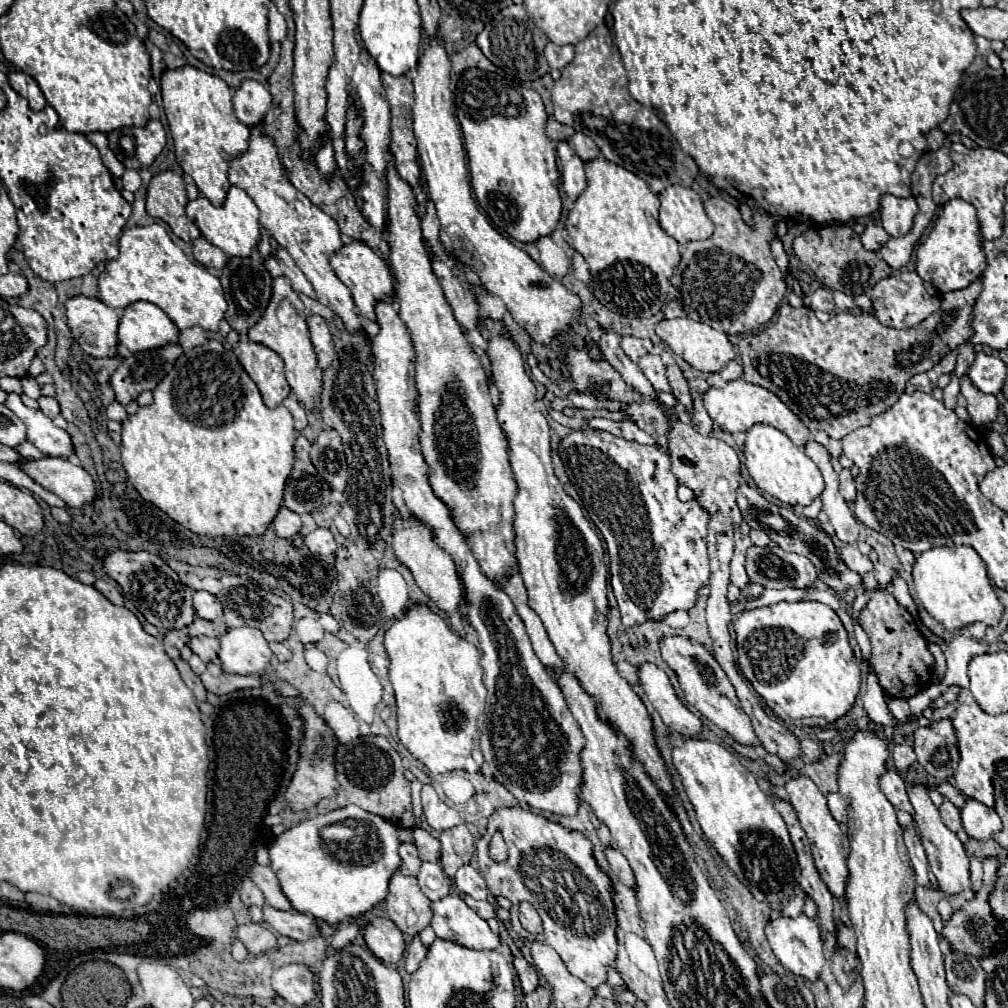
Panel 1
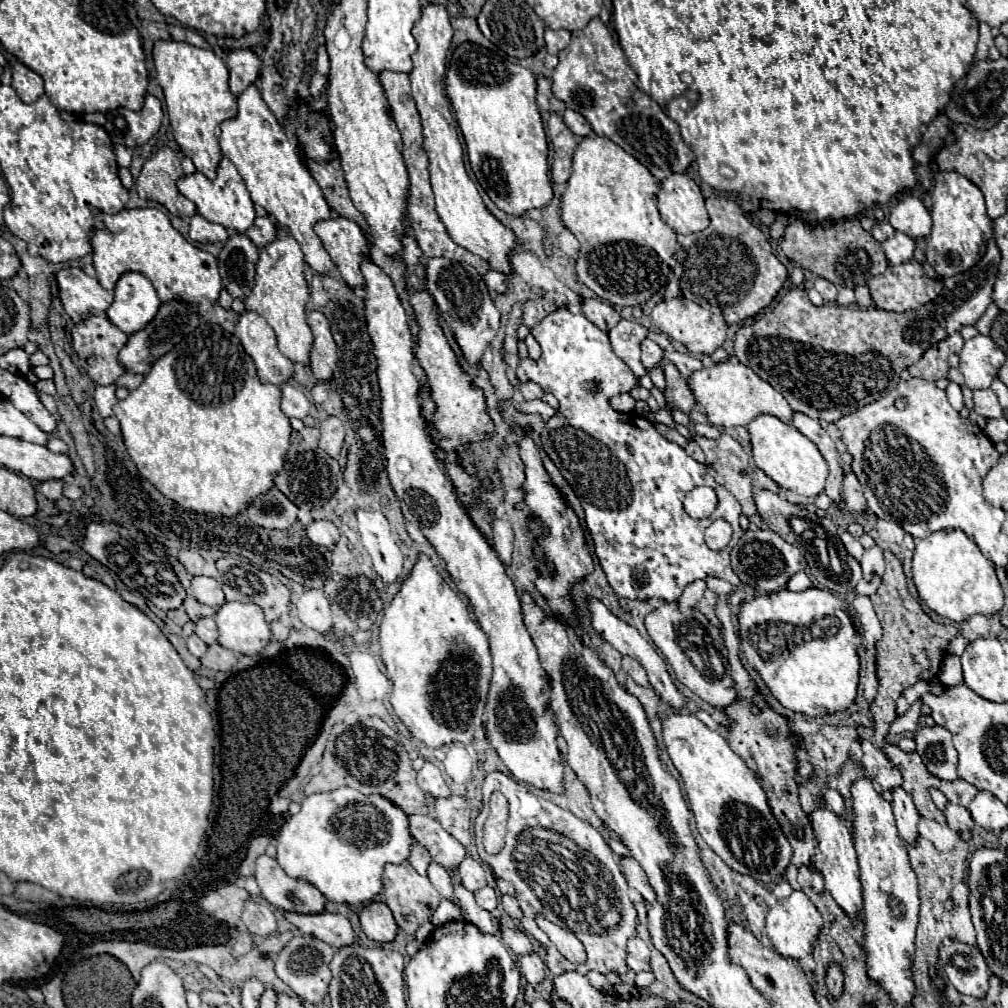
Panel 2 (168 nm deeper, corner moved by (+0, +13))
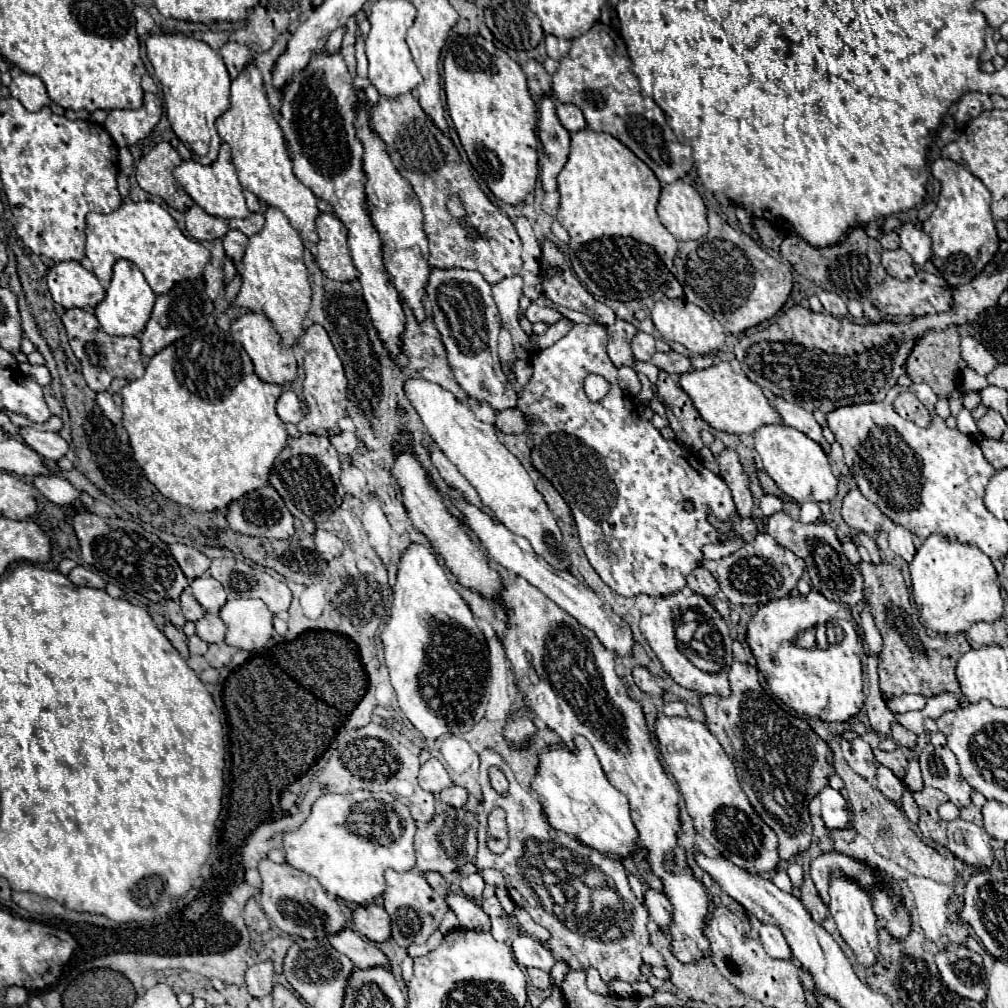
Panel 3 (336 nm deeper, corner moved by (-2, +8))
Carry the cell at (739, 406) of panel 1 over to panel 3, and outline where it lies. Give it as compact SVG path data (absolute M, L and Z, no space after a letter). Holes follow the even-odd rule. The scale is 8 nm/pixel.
M725 361L711 365L707 369L693 369L679 377L679 387L691 397L699 415L717 431L725 433L753 433L763 425L781 423L777 411L773 411L769 399L757 383L751 383L745 373L733 371Z

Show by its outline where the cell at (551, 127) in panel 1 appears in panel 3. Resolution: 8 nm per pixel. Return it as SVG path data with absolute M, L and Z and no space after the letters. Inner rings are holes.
M531 59L531 61L523 63L523 71L527 75L527 85L533 95L541 97L545 93L551 93L551 75L543 69L541 63Z

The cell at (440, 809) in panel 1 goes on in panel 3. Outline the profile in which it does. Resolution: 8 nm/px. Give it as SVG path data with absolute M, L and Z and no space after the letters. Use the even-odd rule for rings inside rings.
M431 757L427 763L421 765L421 769L419 769L419 785L425 791L431 791L431 793L439 793L441 789L451 785L451 779L449 779L447 771L445 771L445 767L441 765L441 761L437 757Z

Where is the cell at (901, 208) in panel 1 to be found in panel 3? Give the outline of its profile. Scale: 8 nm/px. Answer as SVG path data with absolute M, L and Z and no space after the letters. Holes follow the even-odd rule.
M907 223L899 229L901 247L911 255L915 265L923 267L931 259L931 239L925 235L923 229L919 229L913 223Z

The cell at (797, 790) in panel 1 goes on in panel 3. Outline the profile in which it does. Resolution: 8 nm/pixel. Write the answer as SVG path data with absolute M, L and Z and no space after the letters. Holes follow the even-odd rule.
M835 871L831 875L831 883L829 883L829 895L831 895L831 901L829 901L829 911L837 923L837 929L843 937L843 941L851 947L851 951L855 953L855 959L863 965L863 967L869 967L875 963L877 959L877 943L879 943L879 935L877 935L877 917L875 917L875 911L873 911L873 905L871 905L871 897L867 891L863 891L857 883L849 881L843 873Z

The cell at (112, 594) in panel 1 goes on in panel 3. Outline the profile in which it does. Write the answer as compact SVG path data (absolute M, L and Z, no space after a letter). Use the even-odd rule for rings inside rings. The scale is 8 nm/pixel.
M83 565L75 567L67 577L69 577L71 583L75 583L75 585L85 585L85 587L105 589L105 581L103 581L99 575L95 575L93 571L89 571L87 567L83 567Z

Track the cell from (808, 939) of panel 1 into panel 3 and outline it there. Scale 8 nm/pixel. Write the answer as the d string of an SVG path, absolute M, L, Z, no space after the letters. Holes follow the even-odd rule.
M761 925L759 937L763 943L763 949L773 959L791 959L791 949L783 937L783 933L775 925Z

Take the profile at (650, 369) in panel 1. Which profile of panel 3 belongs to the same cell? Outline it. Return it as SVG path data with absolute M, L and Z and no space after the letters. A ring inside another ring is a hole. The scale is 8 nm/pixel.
M639 331L633 339L631 339L631 347L633 347L633 355L641 361L649 361L651 355L655 353L655 337Z

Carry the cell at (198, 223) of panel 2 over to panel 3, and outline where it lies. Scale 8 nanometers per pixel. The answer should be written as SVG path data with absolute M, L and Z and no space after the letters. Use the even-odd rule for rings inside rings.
M193 205L185 213L185 227L187 227L189 235L197 241L219 239L229 231L225 219L219 219L215 215L207 215L199 205Z

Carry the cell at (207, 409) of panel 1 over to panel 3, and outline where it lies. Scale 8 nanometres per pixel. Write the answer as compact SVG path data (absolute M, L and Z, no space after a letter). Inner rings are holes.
M205 325L197 331L193 331L191 335L185 335L183 339L177 339L175 343L167 345L163 351L155 353L145 367L145 375L141 379L129 381L119 393L123 397L123 427L129 433L131 439L131 449L133 449L133 457L139 463L139 467L143 469L145 477L171 501L187 505L195 511L215 511L221 509L225 511L227 505L239 497L243 497L245 493L265 487L267 485L267 477L269 477L269 469L275 461L275 457L283 451L285 443L287 443L287 431L285 431L285 423L279 419L279 415L275 413L275 403L281 395L281 387L275 383L263 383L255 371L253 371L253 363L249 359L249 355L245 353L245 349L241 347L241 343L237 343L231 333L219 329L217 325Z

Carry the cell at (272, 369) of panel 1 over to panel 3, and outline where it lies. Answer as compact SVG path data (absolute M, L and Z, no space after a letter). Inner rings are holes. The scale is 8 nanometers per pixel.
M245 313L237 317L231 323L231 335L235 341L243 345L247 355L251 357L255 365L255 373L261 381L275 383L275 385L287 385L297 377L297 361L293 355L293 349L281 341L281 335L275 331L273 323L263 313Z

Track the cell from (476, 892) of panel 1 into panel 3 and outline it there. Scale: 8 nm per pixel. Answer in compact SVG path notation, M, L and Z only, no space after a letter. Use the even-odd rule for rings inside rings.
M479 873L461 877L461 889L471 899L479 899L483 895L483 887L485 887L485 883L483 883L483 877Z

